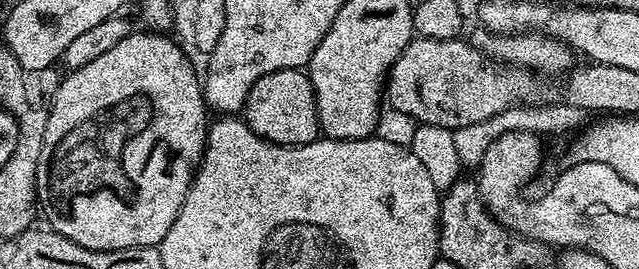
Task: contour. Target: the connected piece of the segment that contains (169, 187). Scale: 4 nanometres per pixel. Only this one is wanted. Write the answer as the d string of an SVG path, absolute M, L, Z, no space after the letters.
M132 30L121 39L114 48L98 55L93 62L68 71L60 79L55 101L51 103L49 122L45 126L45 138L41 146L41 158L37 166L35 190L38 199L47 207L46 223L54 231L60 232L65 238L77 242L77 246L85 246L94 252L109 250L125 250L126 248L154 248L169 234L169 226L177 218L181 206L185 202L187 192L199 163L203 160L203 151L207 148L207 130L209 127L209 109L203 98L203 85L200 73L195 73L191 60L167 37L155 30Z

